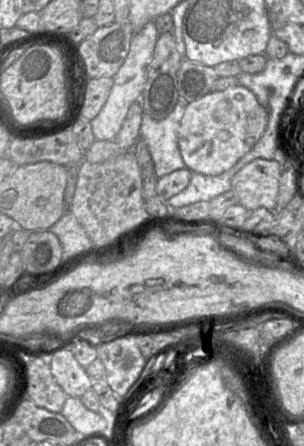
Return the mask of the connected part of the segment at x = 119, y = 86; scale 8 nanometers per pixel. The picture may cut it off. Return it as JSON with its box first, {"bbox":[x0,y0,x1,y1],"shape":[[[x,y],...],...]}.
{"bbox":[90,21,159,140],"shape":[[[149,21],[139,32],[135,32],[128,55],[113,76],[114,85],[109,97],[98,115],[90,123],[96,140],[114,140],[120,131],[130,106],[140,100],[147,81],[148,67],[152,61],[155,45],[159,37],[154,21]]]}

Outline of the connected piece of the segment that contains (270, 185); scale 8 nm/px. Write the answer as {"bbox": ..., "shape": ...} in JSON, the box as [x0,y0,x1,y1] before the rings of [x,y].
{"bbox":[232,158,280,211],"shape":[[[257,158],[240,169],[232,179],[232,188],[238,200],[249,211],[258,208],[276,210],[276,200],[279,190],[280,164],[275,160]]]}

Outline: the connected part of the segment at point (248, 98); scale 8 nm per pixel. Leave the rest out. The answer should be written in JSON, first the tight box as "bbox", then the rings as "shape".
{"bbox":[178,85,268,176],"shape":[[[241,85],[210,92],[189,103],[178,130],[178,147],[191,172],[215,176],[233,167],[260,140],[268,113],[248,88]]]}

